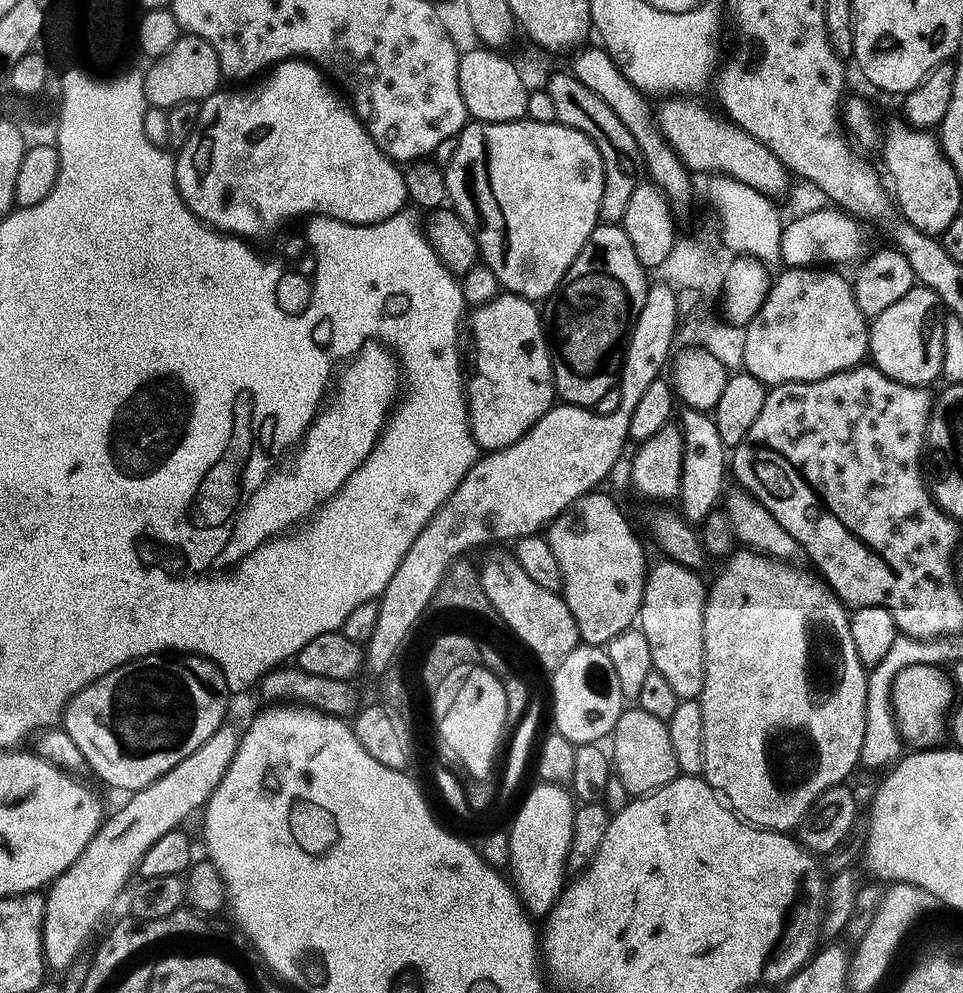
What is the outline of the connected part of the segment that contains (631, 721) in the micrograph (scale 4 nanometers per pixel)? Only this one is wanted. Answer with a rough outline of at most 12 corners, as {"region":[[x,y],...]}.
{"region":[[625,707],[610,760],[629,797],[678,775],[665,721]]}

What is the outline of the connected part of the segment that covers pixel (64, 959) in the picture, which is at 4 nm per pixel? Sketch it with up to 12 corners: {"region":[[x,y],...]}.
{"region":[[219,730],[109,815],[44,902],[44,959],[67,970],[148,848],[219,786]]}

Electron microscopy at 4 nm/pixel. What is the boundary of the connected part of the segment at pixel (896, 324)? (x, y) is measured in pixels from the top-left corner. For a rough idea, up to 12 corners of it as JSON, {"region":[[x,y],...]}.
{"region":[[916,284],[871,319],[871,363],[904,385],[941,375],[941,297]]}

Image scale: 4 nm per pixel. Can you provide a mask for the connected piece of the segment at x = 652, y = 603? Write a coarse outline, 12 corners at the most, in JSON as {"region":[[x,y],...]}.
{"region":[[647,569],[638,629],[681,700],[704,685],[699,571]]}

